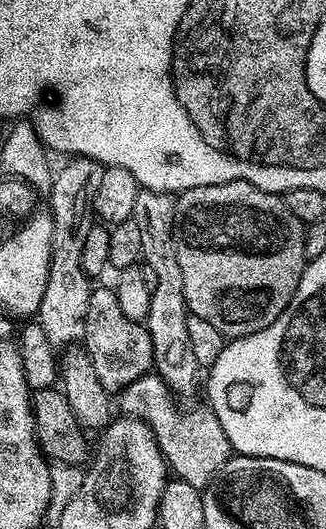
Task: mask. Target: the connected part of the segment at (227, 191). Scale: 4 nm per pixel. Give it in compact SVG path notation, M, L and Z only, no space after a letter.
M228 181L220 185L200 185L181 192L174 201L174 248L176 249L176 261L180 261L180 273L184 276L184 301L189 314L201 317L208 321L215 329L230 339L238 339L242 335L251 335L276 321L284 309L292 301L296 289L300 285L300 277L307 265L306 257L306 227L288 209L285 198L281 194L265 191L248 181Z

